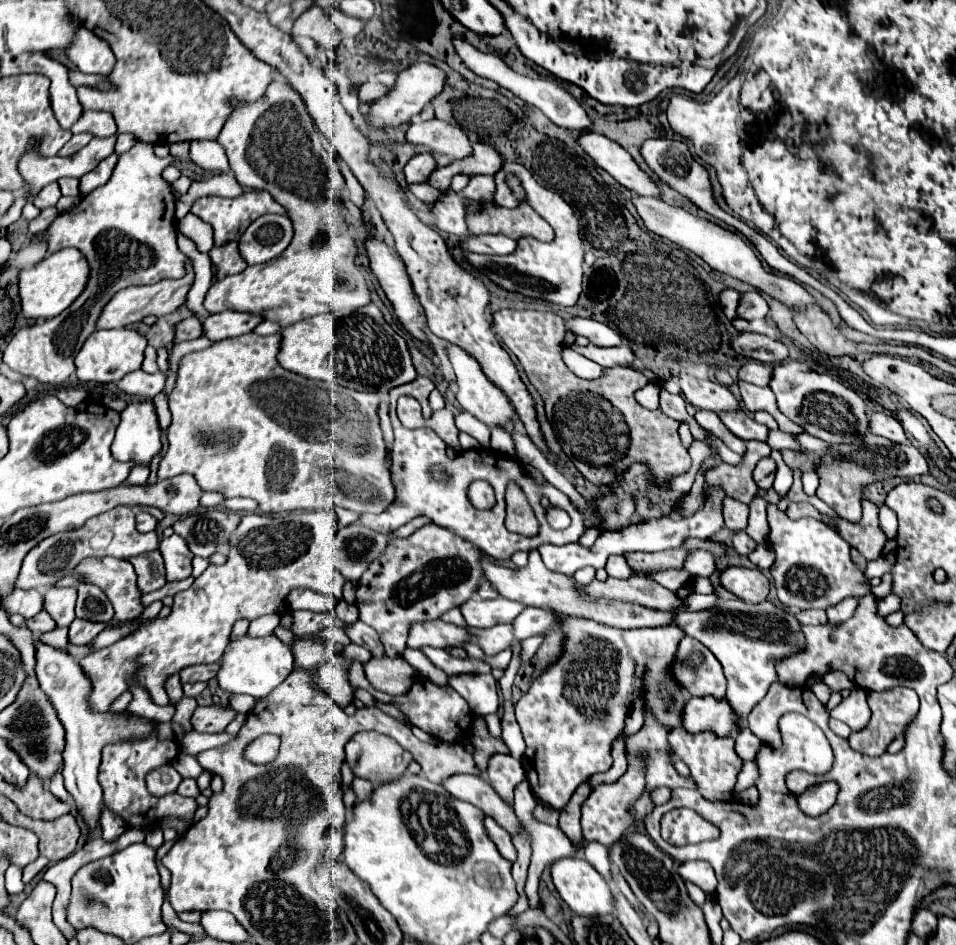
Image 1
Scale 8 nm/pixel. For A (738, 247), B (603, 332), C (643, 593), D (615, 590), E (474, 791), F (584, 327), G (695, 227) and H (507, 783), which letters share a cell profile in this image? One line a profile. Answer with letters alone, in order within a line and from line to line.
A G
B F
C D
E
H

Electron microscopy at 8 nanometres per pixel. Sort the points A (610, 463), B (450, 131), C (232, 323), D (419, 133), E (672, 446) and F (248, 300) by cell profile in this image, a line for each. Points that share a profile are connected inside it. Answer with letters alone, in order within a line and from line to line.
A E
B D
C
F

